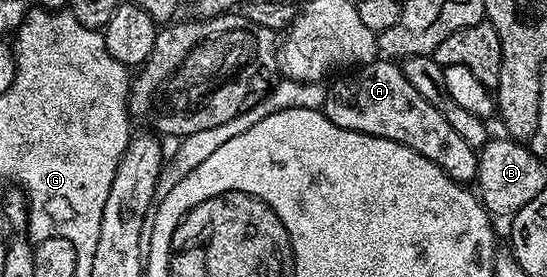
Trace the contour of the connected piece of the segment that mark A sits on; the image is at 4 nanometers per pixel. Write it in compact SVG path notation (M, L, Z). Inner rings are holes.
M377 60L342 75L343 78L326 86L326 99L321 109L332 124L404 144L412 148L412 152L424 156L424 160L432 160L432 164L436 164L436 168L445 172L453 182L470 184L477 179L479 151L468 148L452 124L448 124L448 120L444 120L444 116L440 116L440 112L436 112L436 108L412 88L412 84L408 84L408 76L404 76L397 61Z

